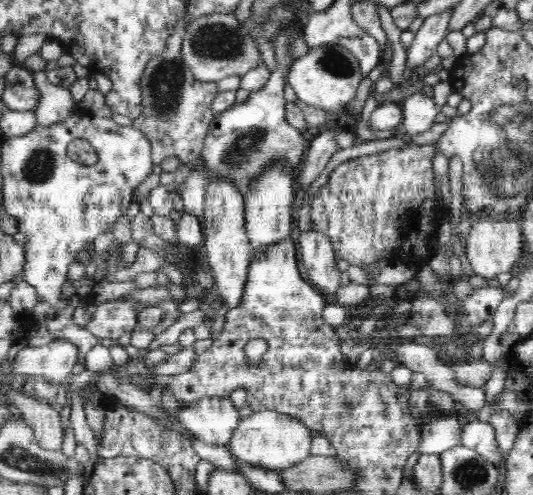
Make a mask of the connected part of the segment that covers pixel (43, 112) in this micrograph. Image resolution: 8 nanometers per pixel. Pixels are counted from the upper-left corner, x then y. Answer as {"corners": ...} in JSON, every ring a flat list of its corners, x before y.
{"corners":[[45,71,31,72,35,85,41,97,34,109,36,123,40,126,50,126,58,121,69,117,76,109,77,103,71,96,71,90,61,86,53,85,48,79]]}

